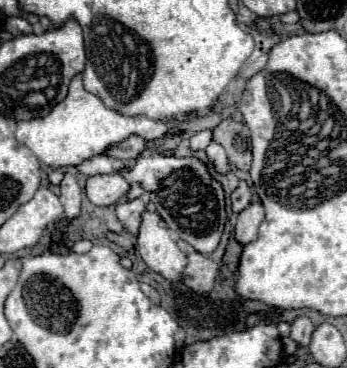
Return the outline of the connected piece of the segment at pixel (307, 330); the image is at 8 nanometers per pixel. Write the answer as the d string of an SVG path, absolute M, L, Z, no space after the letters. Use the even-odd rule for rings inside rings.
M298 317L292 323L292 331L290 331L290 339L294 339L300 347L308 347L310 343L310 335L314 331L314 325L308 317Z

